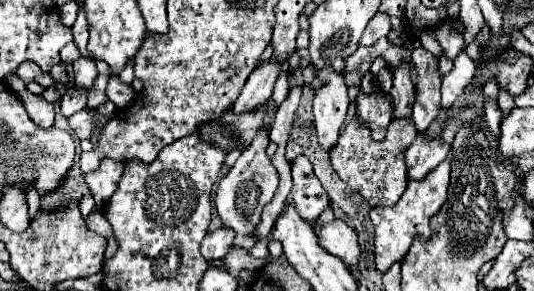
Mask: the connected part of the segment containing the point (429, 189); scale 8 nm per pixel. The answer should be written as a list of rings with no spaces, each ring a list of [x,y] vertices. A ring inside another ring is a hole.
[[[441,161],[439,167],[429,171],[429,175],[423,177],[421,181],[409,179],[403,197],[393,207],[371,209],[369,217],[375,225],[375,263],[381,273],[385,273],[391,267],[391,263],[407,255],[415,235],[429,235],[429,219],[431,219],[429,215],[435,215],[435,211],[439,211],[439,207],[447,199],[449,171],[451,171],[449,161]]]

